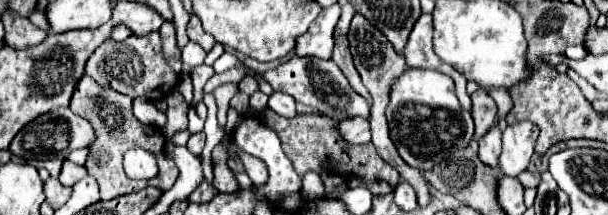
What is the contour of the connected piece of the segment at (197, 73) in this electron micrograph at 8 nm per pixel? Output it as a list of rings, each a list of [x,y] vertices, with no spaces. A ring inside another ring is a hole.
[[[198,65],[198,67],[190,69],[190,75],[192,75],[192,83],[194,83],[194,103],[198,103],[202,99],[202,87],[214,75],[214,71],[208,65]]]

